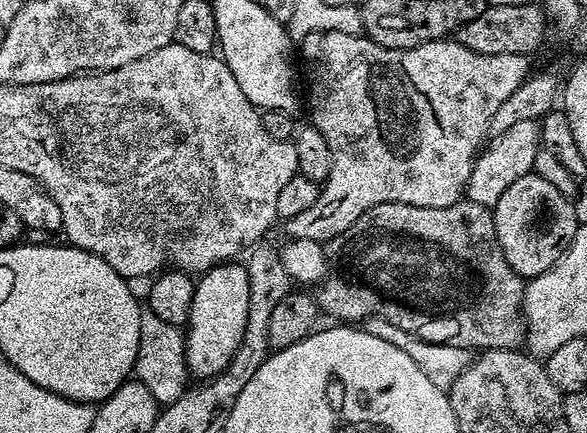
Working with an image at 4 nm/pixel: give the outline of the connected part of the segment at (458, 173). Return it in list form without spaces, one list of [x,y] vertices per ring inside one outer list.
[[[324,30],[308,34],[301,40],[300,56],[301,59],[302,56],[306,59],[306,72],[310,75],[310,116],[314,119],[311,120],[312,126],[320,130],[320,134],[324,134],[324,139],[328,141],[328,150],[332,150],[332,170],[324,181],[324,187],[318,193],[316,206],[304,210],[304,214],[296,214],[285,221],[287,232],[285,235],[296,240],[308,238],[319,242],[328,242],[344,234],[344,230],[348,230],[348,226],[356,223],[369,208],[375,208],[381,204],[411,204],[443,208],[452,206],[457,200],[463,199],[474,162],[491,135],[490,123],[493,115],[532,72],[529,55],[484,54],[464,46],[457,38],[424,42],[415,48],[389,48],[372,42],[365,34],[357,36],[356,34],[340,34],[336,30]]]

